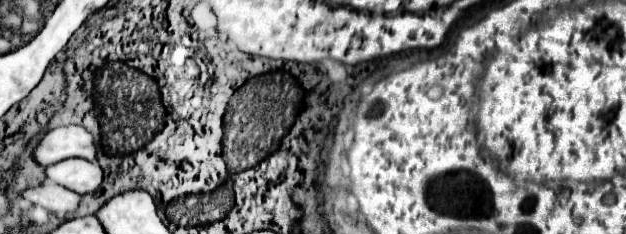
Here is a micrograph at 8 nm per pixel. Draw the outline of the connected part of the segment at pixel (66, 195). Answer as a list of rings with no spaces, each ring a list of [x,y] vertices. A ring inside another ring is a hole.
[[[43,182],[37,188],[25,190],[23,198],[31,204],[37,204],[37,206],[43,206],[43,208],[55,212],[57,216],[73,214],[81,204],[81,196],[77,192],[61,188],[55,182]]]

